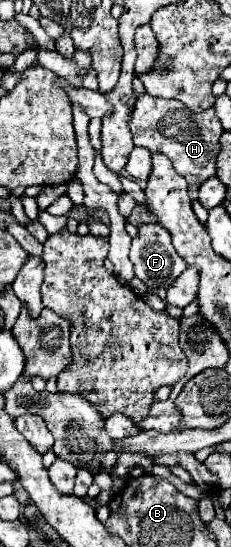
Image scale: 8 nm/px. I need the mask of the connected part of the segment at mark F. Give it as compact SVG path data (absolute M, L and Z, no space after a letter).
M140 225L138 229L140 233L136 239L132 239L132 247L130 247L130 261L134 263L134 273L152 289L168 289L188 265L174 251L170 233L162 225Z

